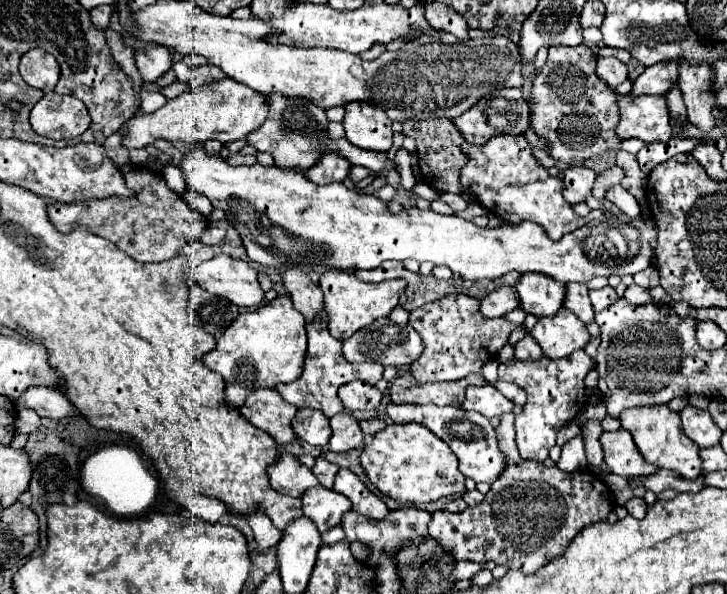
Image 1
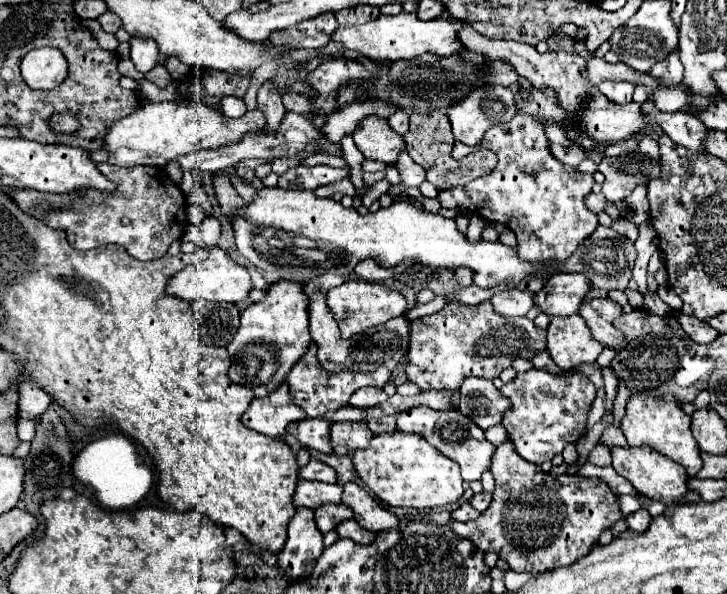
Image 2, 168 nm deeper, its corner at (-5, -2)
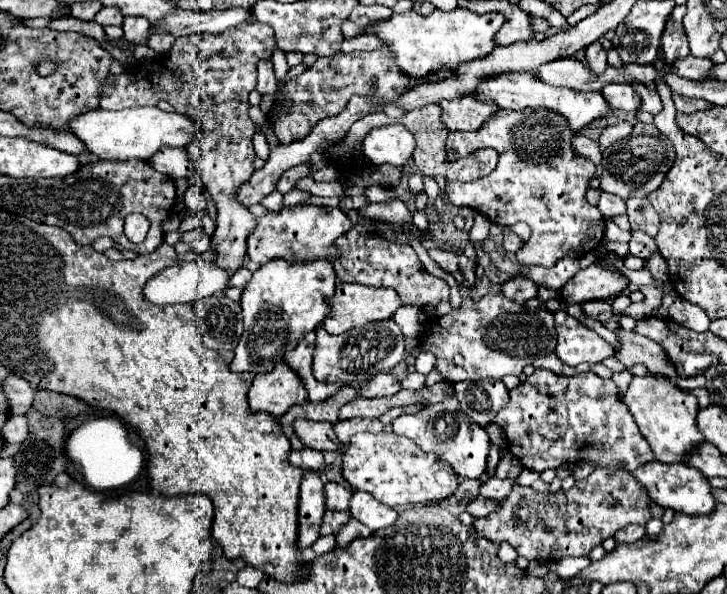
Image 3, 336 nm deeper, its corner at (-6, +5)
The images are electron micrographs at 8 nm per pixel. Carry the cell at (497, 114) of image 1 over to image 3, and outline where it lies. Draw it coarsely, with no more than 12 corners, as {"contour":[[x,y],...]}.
{"contour":[[475,93],[443,101],[449,131],[475,131],[499,109]]}

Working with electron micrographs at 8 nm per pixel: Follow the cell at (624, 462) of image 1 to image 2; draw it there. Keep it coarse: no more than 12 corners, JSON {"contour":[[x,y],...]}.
{"contour":[[612,448],[612,468],[640,494],[674,504],[686,470],[650,448]]}

